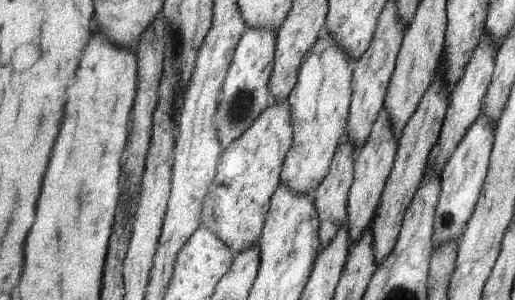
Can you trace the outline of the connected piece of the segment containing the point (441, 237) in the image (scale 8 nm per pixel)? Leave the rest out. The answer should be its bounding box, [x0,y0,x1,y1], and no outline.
[432,113,494,250]

